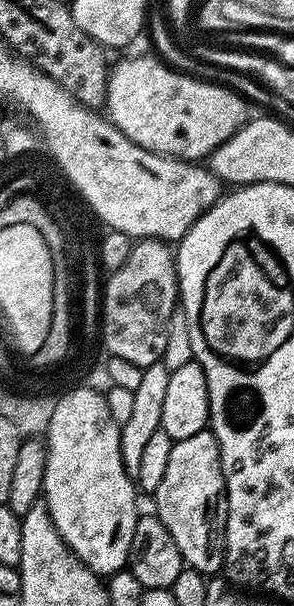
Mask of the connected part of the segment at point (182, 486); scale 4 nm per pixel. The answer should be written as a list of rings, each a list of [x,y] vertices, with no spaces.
[[[206,429],[174,442],[155,499],[155,514],[163,521],[167,533],[171,533],[171,541],[175,541],[179,549],[182,564],[206,577],[218,574],[225,561],[227,493],[219,441],[212,430]]]

